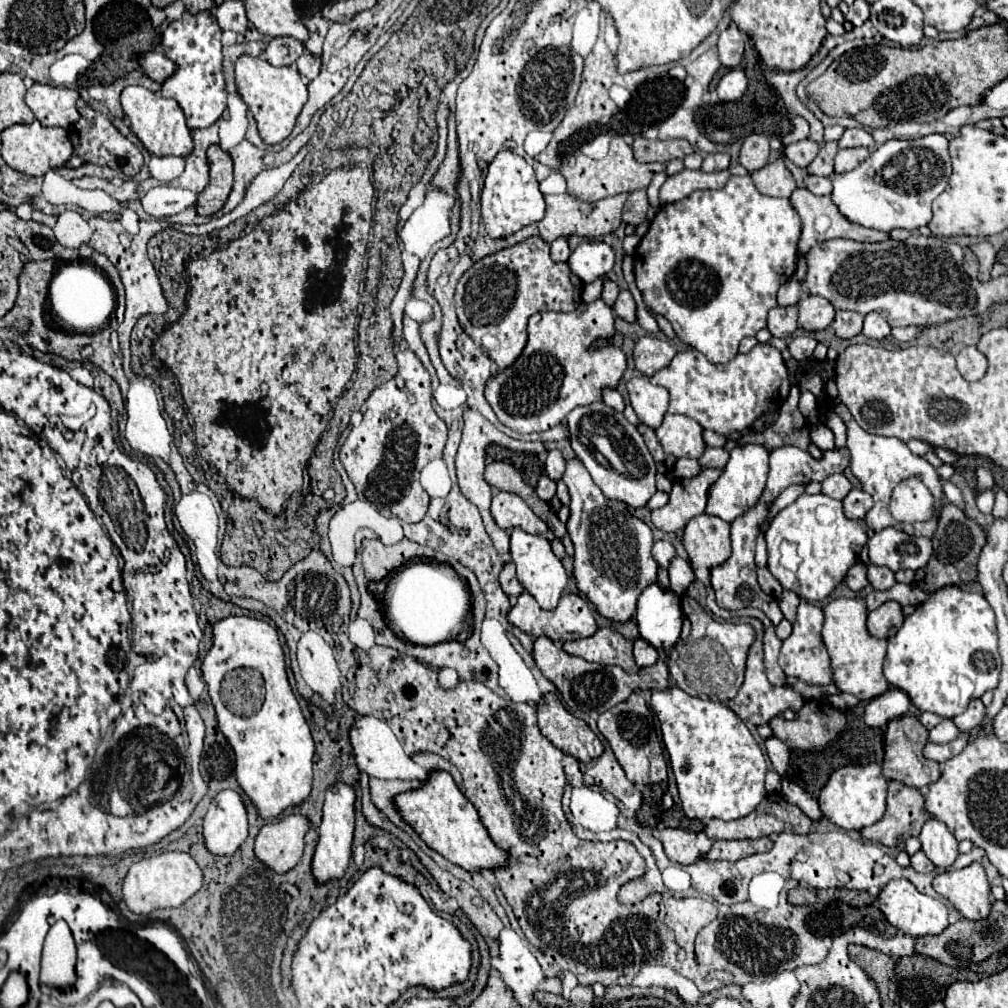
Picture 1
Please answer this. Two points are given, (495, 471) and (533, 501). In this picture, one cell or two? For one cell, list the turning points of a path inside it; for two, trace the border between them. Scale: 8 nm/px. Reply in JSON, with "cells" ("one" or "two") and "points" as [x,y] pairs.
{"cells":"one","points":[[514,482]]}

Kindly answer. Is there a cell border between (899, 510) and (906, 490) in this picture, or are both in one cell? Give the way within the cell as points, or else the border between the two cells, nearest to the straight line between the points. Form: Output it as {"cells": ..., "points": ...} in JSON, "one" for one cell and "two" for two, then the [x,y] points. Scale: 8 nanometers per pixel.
{"cells":"one","points":[[906,500]]}

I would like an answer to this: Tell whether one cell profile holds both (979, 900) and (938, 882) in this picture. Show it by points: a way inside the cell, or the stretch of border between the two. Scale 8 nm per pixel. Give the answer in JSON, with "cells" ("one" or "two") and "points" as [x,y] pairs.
{"cells":"one","points":[[959,887]]}

